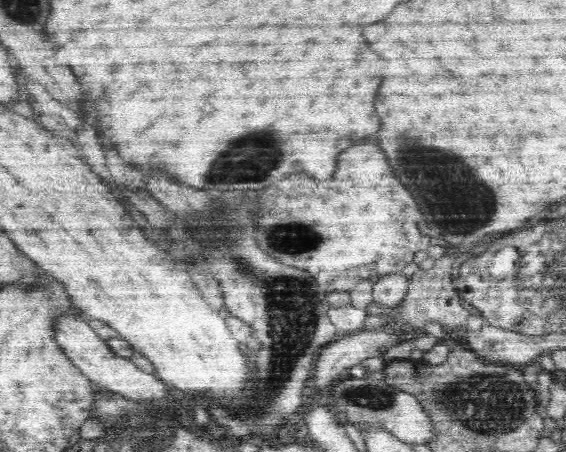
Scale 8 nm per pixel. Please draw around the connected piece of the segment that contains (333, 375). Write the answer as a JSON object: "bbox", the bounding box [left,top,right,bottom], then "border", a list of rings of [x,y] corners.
{"bbox":[314,323,408,390],"border":[[[388,323],[382,325],[380,328],[368,328],[368,330],[354,330],[348,333],[340,333],[334,341],[325,345],[315,362],[314,381],[319,390],[324,390],[332,384],[332,380],[346,375],[347,371],[354,365],[358,365],[366,358],[374,356],[384,356],[390,348],[394,345],[400,344],[402,340],[408,336],[404,334],[402,329],[394,327]]]}

